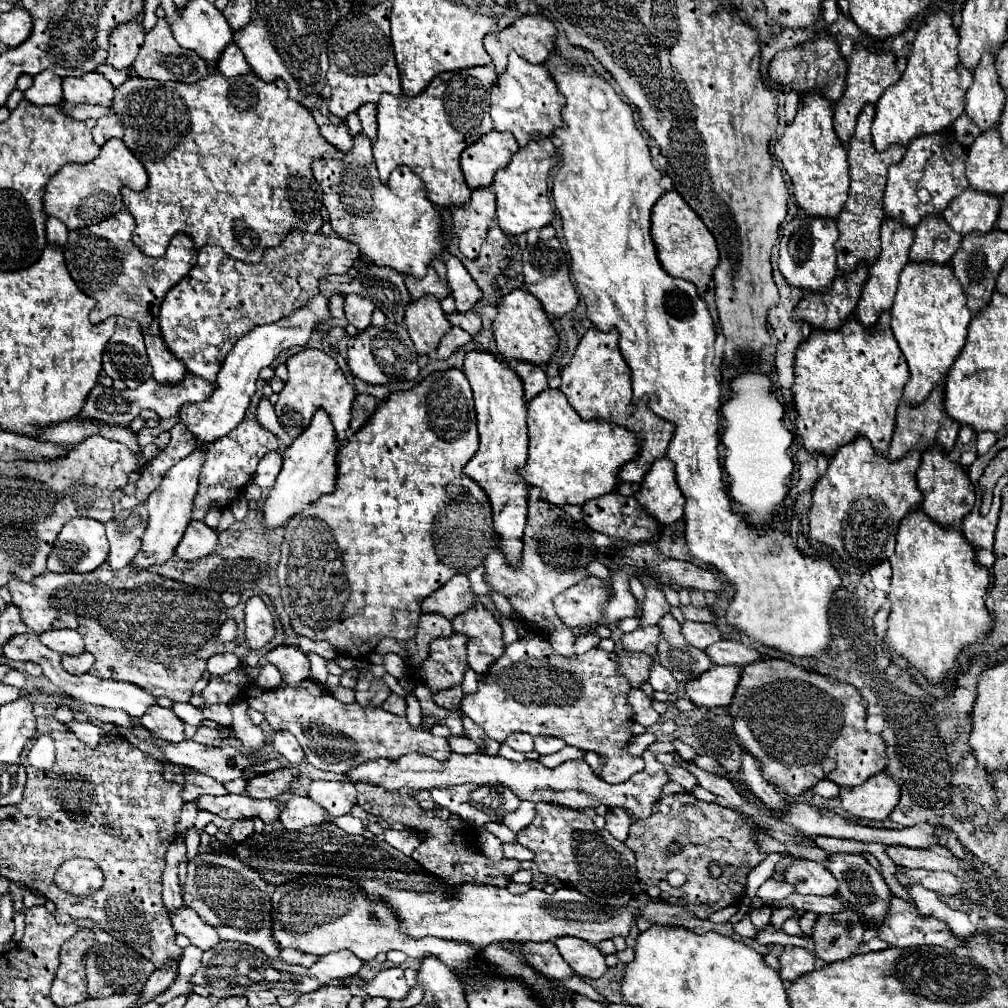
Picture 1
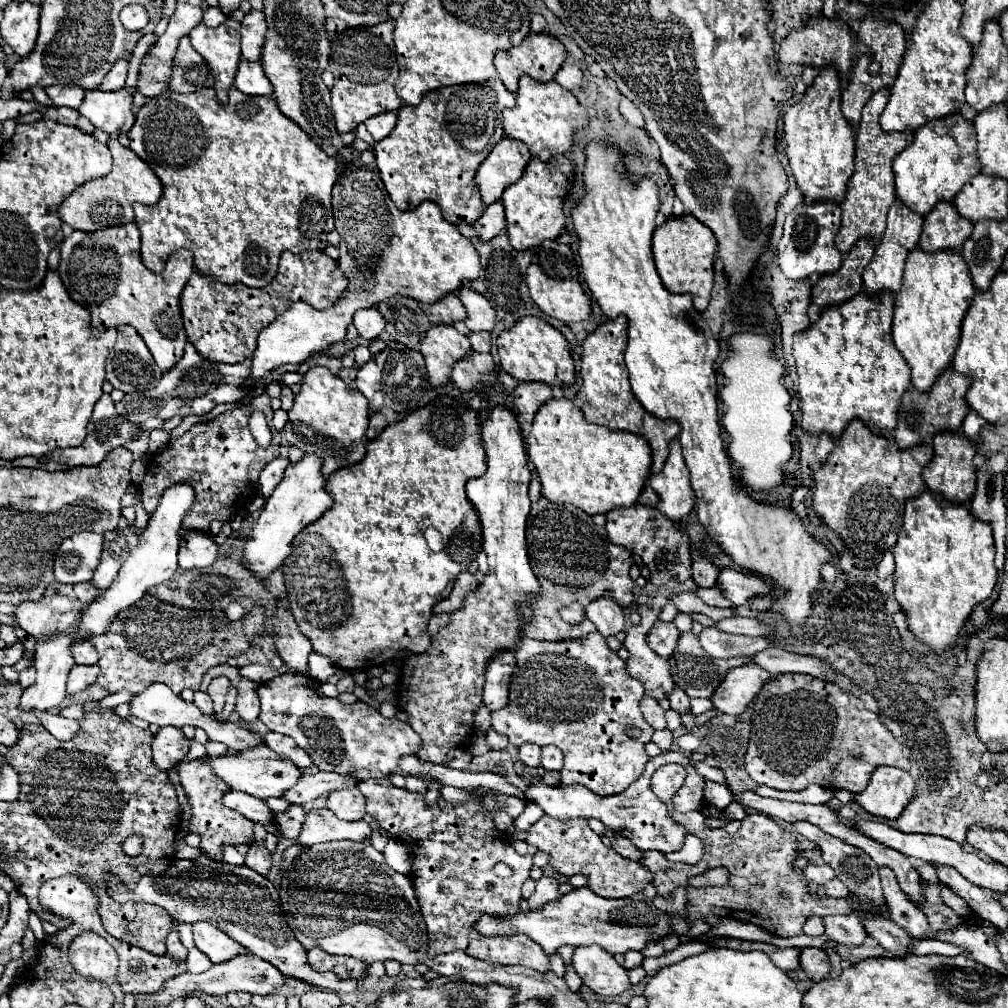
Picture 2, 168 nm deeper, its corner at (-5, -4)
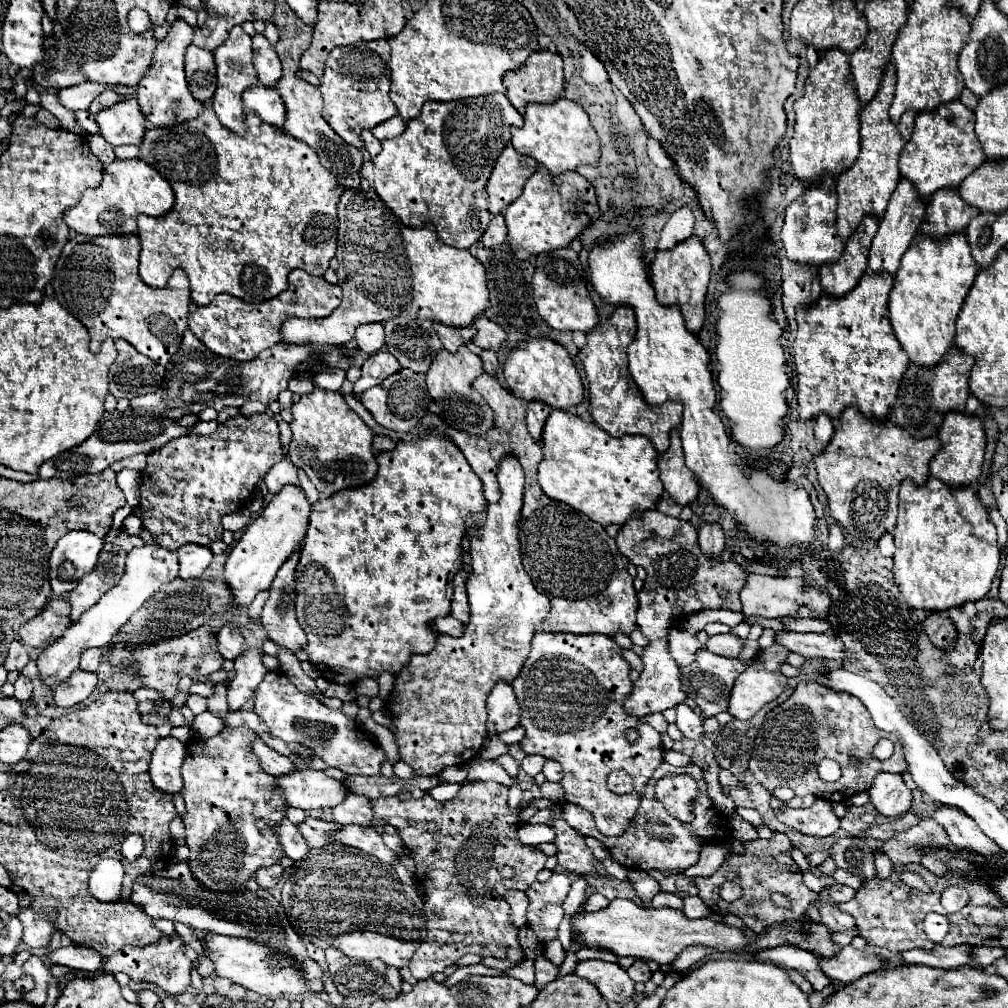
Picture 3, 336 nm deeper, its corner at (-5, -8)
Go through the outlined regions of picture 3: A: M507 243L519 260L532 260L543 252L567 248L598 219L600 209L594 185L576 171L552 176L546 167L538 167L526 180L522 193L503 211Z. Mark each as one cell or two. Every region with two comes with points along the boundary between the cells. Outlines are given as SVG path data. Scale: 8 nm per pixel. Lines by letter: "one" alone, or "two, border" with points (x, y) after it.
A: one

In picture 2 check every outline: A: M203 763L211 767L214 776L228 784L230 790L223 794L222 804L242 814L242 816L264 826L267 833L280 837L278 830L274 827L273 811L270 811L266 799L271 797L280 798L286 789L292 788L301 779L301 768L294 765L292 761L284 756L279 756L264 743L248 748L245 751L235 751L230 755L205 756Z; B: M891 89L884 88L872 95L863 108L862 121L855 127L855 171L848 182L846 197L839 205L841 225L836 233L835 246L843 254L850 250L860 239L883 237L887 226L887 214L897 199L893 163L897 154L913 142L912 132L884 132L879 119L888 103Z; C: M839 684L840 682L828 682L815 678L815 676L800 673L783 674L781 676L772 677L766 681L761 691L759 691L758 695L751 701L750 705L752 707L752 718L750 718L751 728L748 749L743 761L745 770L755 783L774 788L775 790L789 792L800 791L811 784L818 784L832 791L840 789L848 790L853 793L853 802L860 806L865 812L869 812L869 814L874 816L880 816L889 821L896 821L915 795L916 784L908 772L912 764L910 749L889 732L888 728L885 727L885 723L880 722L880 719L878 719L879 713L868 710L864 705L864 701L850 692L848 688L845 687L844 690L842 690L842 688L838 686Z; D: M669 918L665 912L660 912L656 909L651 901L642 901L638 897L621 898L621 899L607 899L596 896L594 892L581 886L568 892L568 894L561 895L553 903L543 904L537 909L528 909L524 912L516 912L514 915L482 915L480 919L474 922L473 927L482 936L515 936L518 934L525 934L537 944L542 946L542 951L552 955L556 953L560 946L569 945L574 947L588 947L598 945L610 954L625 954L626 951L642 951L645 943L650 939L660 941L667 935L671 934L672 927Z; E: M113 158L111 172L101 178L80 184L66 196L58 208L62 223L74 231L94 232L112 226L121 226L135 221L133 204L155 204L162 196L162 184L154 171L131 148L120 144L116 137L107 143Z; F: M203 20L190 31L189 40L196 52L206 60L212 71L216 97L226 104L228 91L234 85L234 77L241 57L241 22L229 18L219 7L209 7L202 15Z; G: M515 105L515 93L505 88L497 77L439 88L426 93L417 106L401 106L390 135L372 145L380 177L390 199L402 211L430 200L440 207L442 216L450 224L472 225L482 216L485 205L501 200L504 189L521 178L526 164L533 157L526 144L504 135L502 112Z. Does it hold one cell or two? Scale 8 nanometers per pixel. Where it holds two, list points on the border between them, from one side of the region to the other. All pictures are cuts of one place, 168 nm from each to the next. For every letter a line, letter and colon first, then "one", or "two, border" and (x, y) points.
A: two, border (230, 789), (250, 793), (264, 801)
B: one
C: two, border (907, 771), (892, 765), (880, 765), (871, 774), (863, 790), (853, 793)
D: one
E: one
F: two, border (228, 17), (225, 21), (214, 27), (209, 27), (202, 21)
G: two, border (504, 135), (477, 166), (474, 175), (474, 182), (481, 202), (484, 205)

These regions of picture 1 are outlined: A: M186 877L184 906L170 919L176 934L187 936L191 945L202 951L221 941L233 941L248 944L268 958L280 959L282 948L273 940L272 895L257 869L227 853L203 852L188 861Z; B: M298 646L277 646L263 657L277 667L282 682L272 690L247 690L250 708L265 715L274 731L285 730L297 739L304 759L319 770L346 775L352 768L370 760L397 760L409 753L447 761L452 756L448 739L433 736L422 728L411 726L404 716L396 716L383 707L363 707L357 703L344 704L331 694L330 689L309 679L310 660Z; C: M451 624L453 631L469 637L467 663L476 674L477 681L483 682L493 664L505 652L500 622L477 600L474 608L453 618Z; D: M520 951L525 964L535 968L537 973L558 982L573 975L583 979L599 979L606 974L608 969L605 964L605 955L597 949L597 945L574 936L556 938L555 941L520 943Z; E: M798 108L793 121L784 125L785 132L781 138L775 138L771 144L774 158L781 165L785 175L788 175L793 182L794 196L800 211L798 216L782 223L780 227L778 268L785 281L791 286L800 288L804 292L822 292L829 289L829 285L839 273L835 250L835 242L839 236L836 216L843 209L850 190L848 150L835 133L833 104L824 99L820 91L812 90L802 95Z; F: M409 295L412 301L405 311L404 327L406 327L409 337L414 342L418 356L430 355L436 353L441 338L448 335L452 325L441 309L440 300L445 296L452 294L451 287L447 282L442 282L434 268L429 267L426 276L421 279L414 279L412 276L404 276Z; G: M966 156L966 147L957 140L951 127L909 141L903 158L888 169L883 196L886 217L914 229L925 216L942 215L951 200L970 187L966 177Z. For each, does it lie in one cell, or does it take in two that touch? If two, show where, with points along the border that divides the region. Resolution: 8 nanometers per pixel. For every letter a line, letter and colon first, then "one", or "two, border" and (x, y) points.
A: two, border (184, 906), (190, 907), (216, 932), (221, 940)
B: two, border (308, 679), (302, 679), (297, 684), (282, 681)
C: one
D: two, border (554, 941), (554, 946), (575, 974)
E: two, border (800, 211), (808, 215), (814, 214), (835, 219)
F: two, border (412, 300), (417, 300), (424, 296), (433, 296), (438, 301)
G: one

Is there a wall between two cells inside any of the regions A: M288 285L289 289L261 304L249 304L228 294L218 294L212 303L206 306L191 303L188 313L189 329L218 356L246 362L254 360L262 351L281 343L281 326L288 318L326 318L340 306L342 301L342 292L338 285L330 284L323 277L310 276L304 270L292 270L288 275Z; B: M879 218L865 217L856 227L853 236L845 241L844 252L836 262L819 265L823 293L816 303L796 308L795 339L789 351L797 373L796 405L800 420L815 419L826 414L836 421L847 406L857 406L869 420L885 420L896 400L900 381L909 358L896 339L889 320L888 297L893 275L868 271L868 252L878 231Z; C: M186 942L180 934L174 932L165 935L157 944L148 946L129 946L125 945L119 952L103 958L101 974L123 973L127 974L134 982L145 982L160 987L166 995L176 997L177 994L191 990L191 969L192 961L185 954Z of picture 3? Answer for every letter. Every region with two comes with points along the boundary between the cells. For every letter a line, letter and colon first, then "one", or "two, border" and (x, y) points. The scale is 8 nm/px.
A: one
B: two, border (868, 271), (852, 289), (843, 295), (834, 296), (823, 293)
C: one

